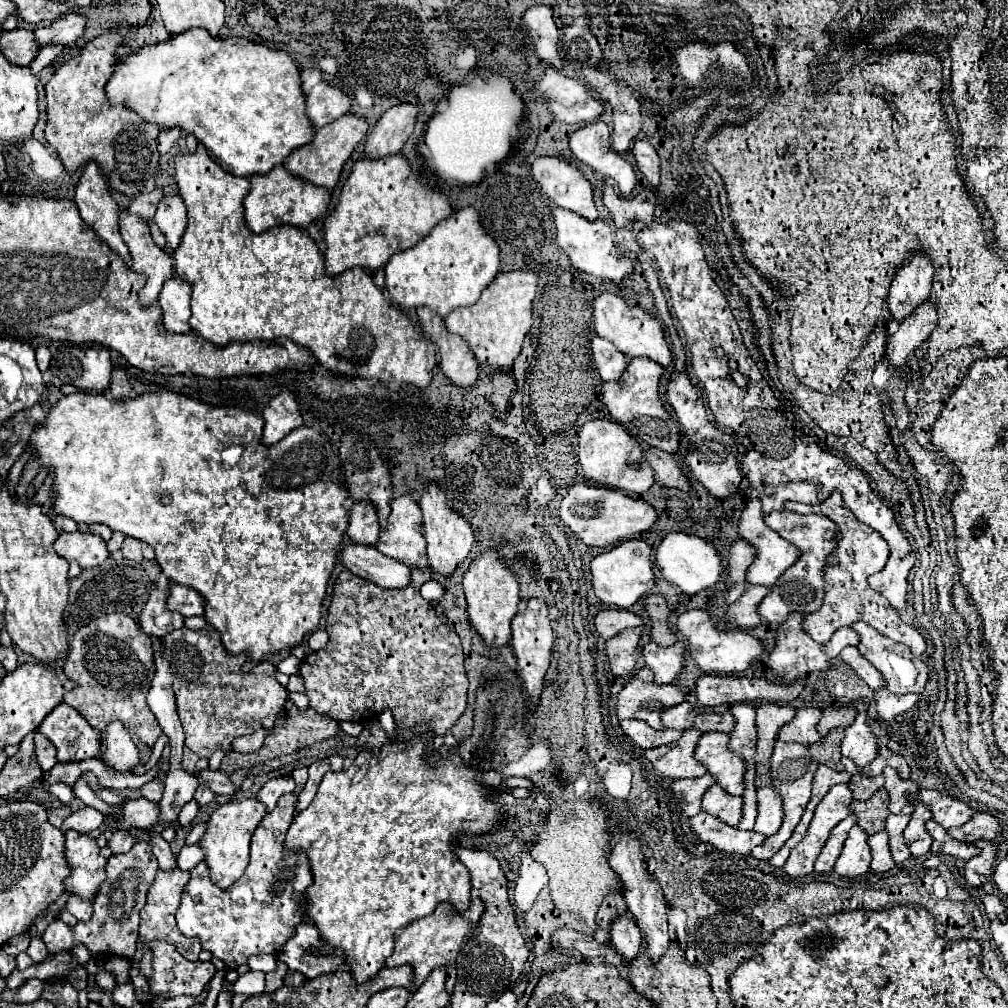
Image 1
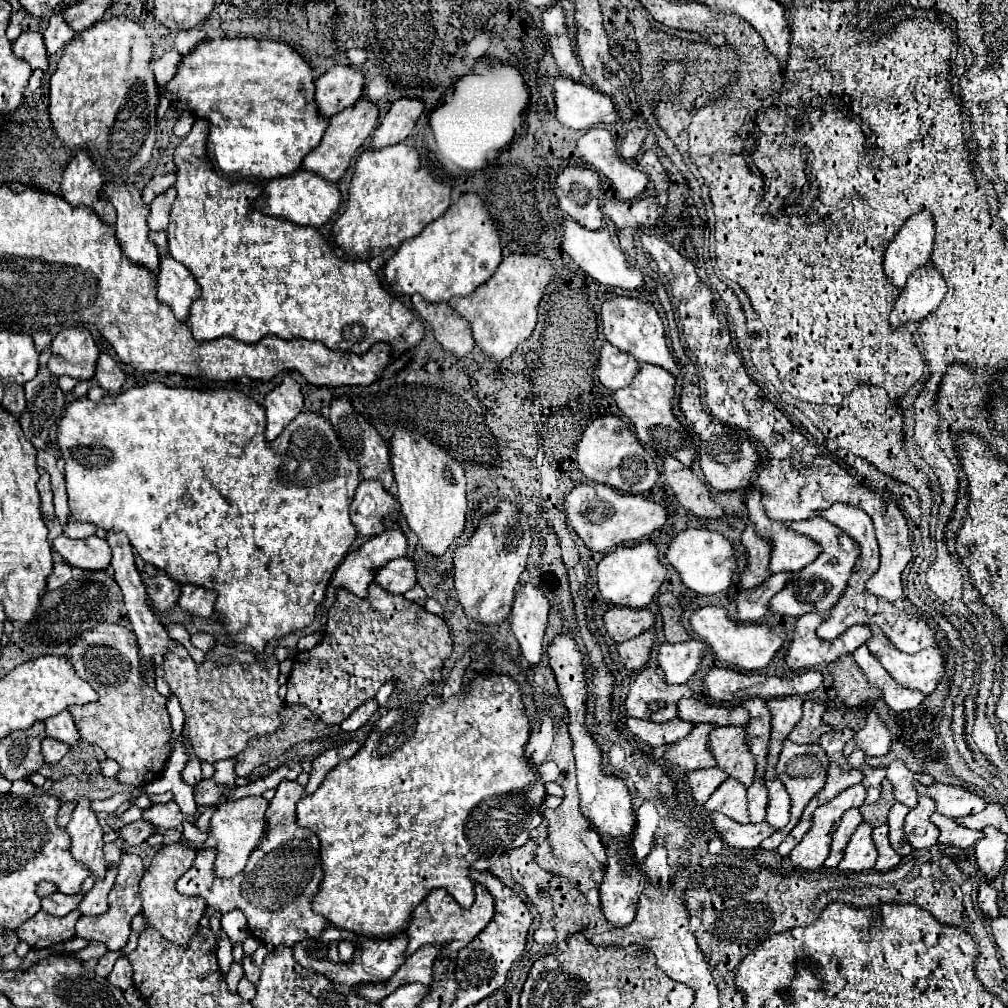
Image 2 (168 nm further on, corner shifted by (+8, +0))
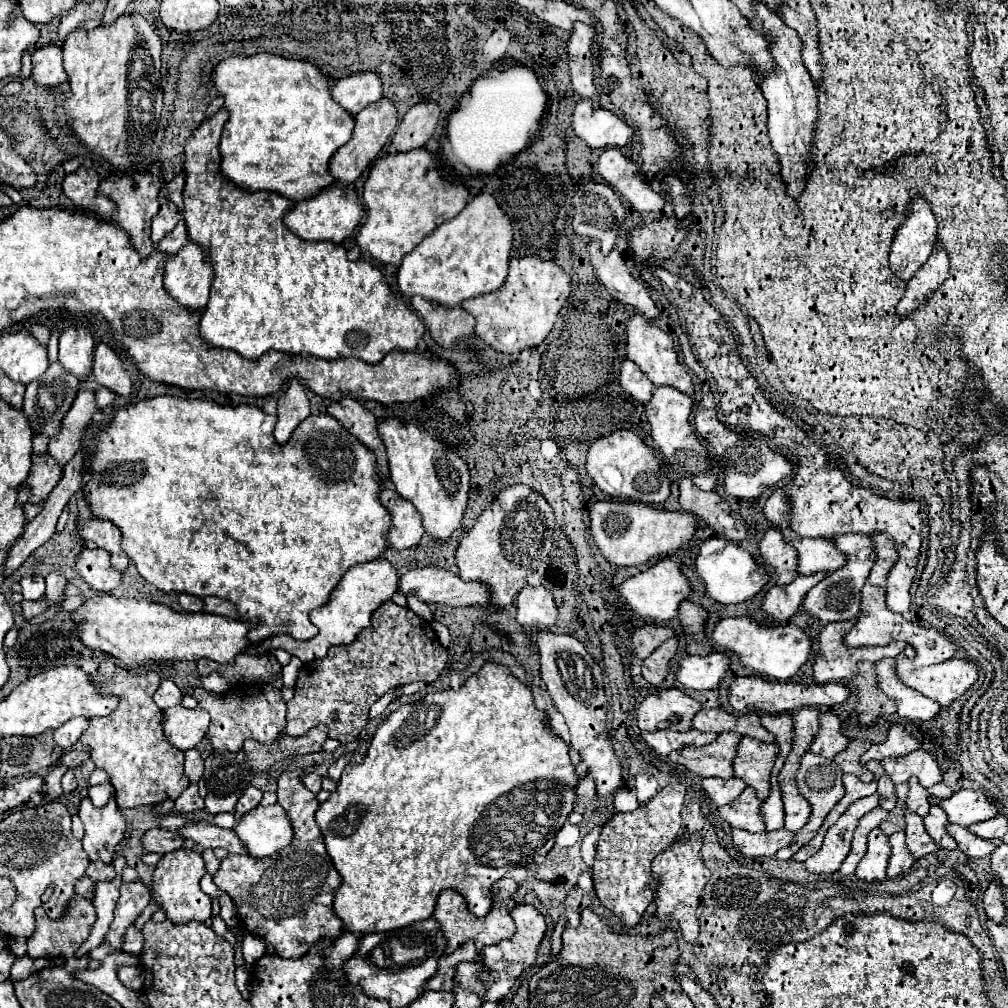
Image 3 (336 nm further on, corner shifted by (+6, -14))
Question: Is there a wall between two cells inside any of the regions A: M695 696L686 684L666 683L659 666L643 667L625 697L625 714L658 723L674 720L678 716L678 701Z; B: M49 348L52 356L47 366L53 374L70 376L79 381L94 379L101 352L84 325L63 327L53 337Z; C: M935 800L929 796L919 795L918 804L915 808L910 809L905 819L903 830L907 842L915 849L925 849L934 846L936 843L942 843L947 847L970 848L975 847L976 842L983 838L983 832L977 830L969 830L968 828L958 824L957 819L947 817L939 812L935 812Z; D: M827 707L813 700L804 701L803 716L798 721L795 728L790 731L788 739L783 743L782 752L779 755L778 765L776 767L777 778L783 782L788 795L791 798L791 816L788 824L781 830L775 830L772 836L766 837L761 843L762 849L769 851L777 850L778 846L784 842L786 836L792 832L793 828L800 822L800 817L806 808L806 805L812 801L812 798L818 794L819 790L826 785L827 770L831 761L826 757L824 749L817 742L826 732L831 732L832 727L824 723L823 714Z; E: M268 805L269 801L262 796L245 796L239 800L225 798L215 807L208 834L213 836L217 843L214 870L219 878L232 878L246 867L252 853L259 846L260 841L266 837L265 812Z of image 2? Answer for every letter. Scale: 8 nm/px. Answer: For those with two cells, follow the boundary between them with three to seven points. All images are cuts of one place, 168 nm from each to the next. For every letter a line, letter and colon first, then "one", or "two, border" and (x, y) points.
A: one
B: one
C: two, border (934, 810), (930, 815), (930, 820), (938, 828), (938, 842)
D: two, border (788, 739), (796, 743), (816, 743)
E: one

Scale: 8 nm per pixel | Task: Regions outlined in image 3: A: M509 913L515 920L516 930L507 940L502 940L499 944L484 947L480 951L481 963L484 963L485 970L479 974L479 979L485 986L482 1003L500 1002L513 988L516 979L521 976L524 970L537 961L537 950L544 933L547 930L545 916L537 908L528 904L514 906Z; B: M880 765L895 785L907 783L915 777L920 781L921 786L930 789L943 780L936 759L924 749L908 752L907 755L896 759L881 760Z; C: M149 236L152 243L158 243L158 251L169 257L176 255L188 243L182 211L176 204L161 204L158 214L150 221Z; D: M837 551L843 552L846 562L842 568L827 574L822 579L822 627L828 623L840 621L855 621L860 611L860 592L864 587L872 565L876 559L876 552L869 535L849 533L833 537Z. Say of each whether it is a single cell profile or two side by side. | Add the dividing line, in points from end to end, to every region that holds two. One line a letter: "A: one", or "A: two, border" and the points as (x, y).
A: one
B: one
C: two, border (181, 218), (170, 231), (157, 242)
D: one

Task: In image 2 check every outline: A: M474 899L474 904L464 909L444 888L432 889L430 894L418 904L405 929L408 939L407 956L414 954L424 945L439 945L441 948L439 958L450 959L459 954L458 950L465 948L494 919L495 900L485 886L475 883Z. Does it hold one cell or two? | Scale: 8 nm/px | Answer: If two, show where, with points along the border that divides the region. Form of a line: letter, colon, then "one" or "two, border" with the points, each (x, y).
A: one

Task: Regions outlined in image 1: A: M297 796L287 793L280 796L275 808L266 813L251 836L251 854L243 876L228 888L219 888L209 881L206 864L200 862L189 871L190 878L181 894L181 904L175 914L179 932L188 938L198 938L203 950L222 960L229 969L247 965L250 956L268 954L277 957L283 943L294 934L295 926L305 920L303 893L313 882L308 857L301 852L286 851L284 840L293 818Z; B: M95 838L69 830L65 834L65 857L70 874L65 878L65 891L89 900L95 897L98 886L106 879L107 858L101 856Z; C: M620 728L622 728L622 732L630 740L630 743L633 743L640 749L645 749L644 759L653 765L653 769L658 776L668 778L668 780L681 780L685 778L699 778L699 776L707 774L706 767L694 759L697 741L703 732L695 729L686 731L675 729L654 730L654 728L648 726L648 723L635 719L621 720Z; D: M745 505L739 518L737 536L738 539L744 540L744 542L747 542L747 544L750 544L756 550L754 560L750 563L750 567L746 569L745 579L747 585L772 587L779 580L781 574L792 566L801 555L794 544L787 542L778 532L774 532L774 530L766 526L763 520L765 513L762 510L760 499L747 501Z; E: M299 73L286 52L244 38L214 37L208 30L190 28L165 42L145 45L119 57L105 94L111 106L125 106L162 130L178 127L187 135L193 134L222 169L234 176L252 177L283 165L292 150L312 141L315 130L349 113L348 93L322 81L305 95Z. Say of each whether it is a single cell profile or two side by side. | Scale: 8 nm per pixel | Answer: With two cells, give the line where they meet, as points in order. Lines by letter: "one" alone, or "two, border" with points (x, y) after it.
A: one
B: one
C: two, border (682, 731), (676, 741), (645, 749)
D: one
E: two, border (305, 95), (305, 115), (314, 131)

